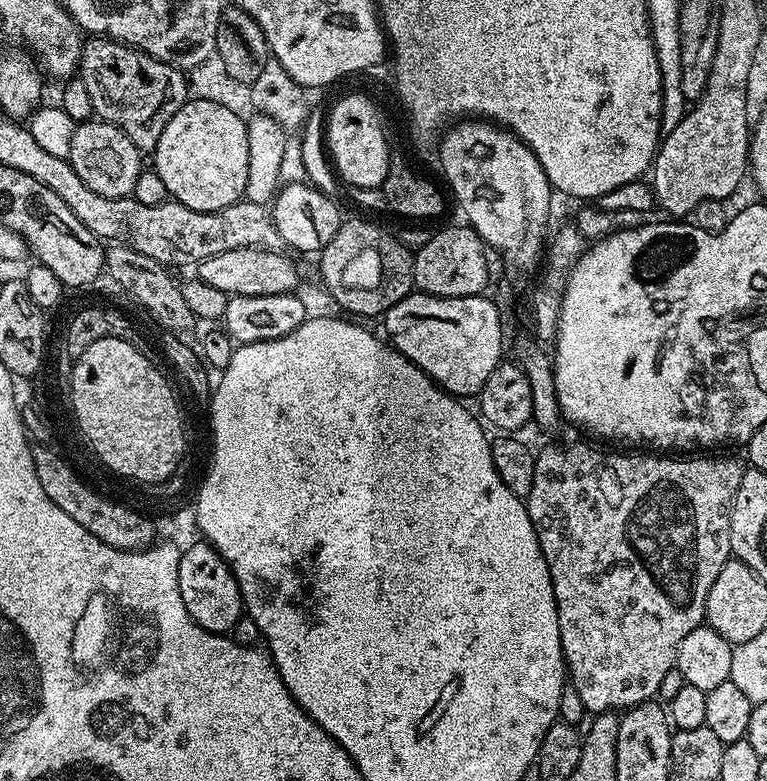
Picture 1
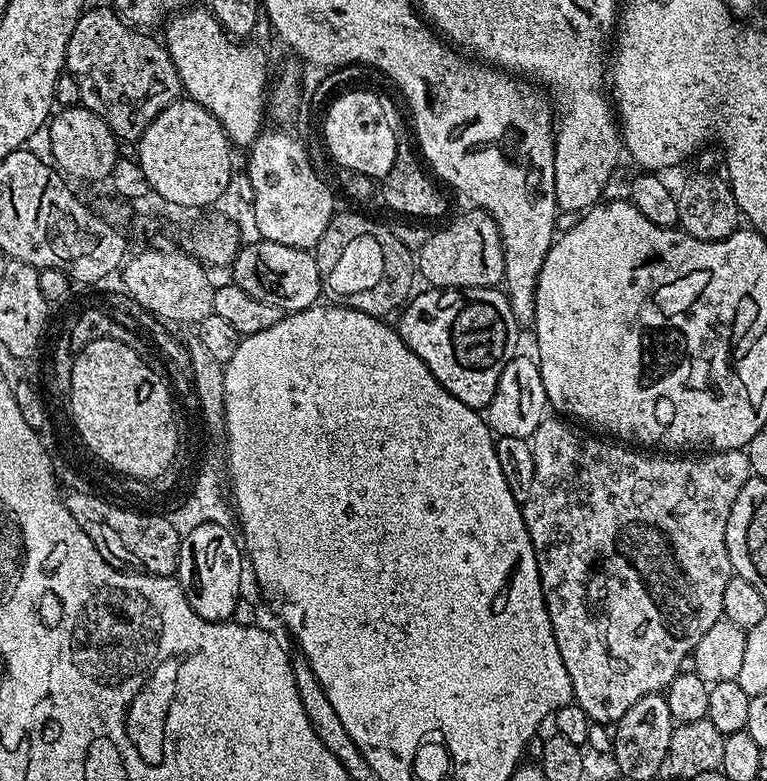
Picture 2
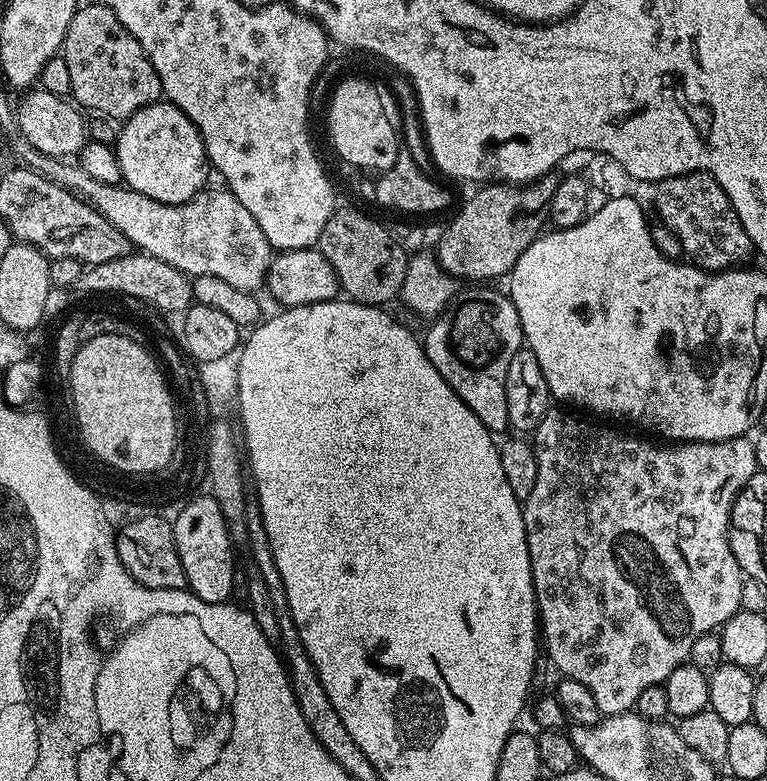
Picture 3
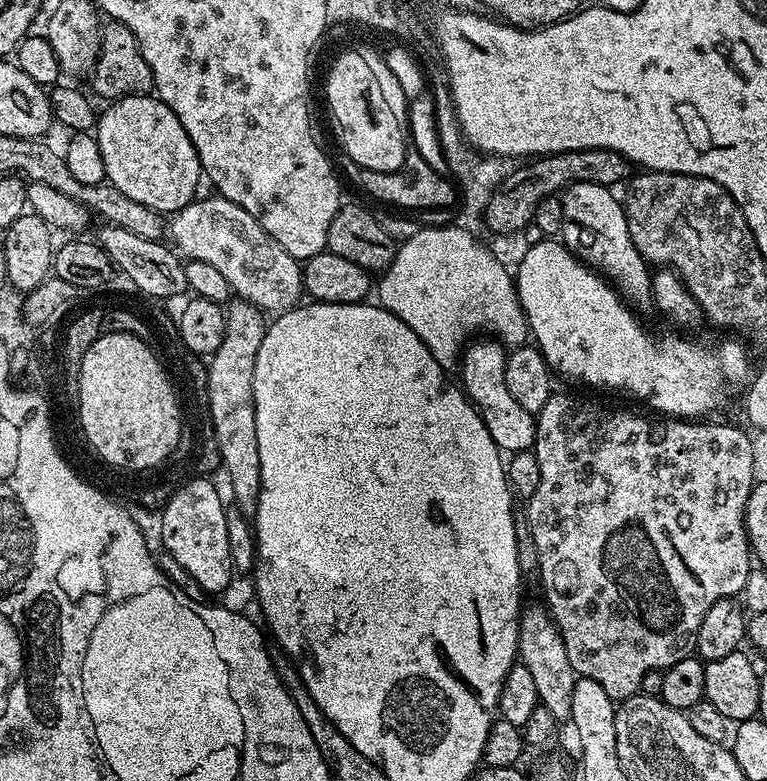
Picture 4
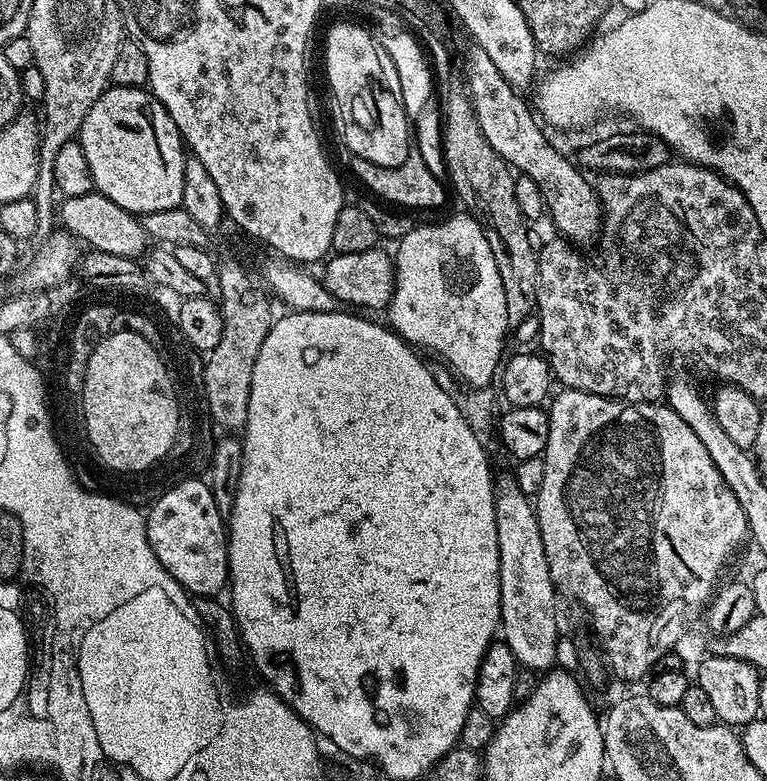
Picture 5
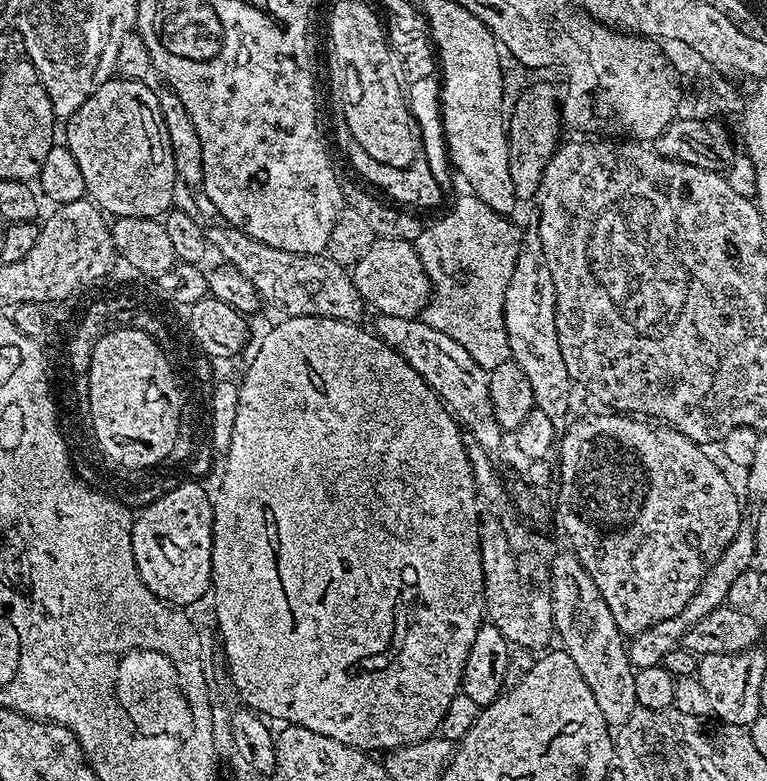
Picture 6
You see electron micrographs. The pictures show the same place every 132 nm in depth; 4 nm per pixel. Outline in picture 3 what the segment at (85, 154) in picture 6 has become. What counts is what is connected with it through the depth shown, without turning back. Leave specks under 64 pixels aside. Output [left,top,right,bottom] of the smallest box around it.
[114,102,210,204]

